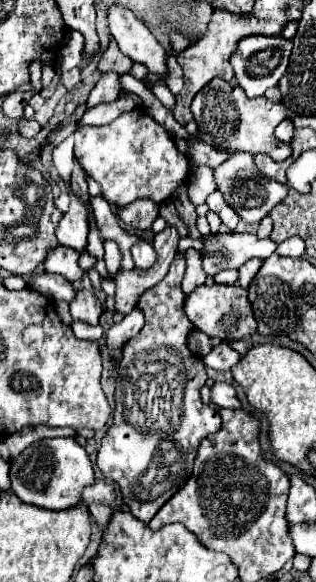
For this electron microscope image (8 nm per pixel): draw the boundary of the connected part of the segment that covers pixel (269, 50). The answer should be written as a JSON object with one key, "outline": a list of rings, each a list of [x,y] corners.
{"outline":[[[249,35],[249,37],[243,37],[239,41],[235,53],[229,57],[229,63],[235,71],[235,77],[237,77],[239,85],[247,93],[247,97],[261,97],[261,95],[265,95],[267,89],[271,89],[279,83],[279,79],[283,77],[283,73],[287,69],[291,47],[293,47],[293,43],[283,39],[281,35],[277,35],[277,37]]]}

